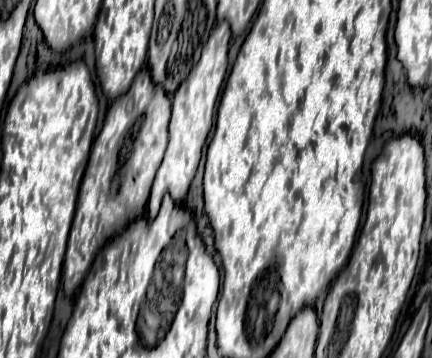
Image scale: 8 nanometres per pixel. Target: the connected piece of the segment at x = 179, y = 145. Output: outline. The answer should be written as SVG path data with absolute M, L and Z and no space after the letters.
M226 20L218 22L214 26L214 32L210 32L208 42L202 48L202 56L200 56L198 64L190 70L190 76L186 76L186 80L182 80L182 84L178 86L178 92L174 92L172 118L170 118L170 140L168 140L164 160L156 172L152 192L150 192L150 200L146 206L146 214L150 220L158 214L162 194L168 192L176 202L182 202L186 192L188 192L188 186L196 174L196 168L198 168L198 162L202 156L202 146L204 146L208 132L212 128L214 106L218 102L218 94L220 94L222 82L226 78L230 36L232 34L230 34L230 26L226 24Z

